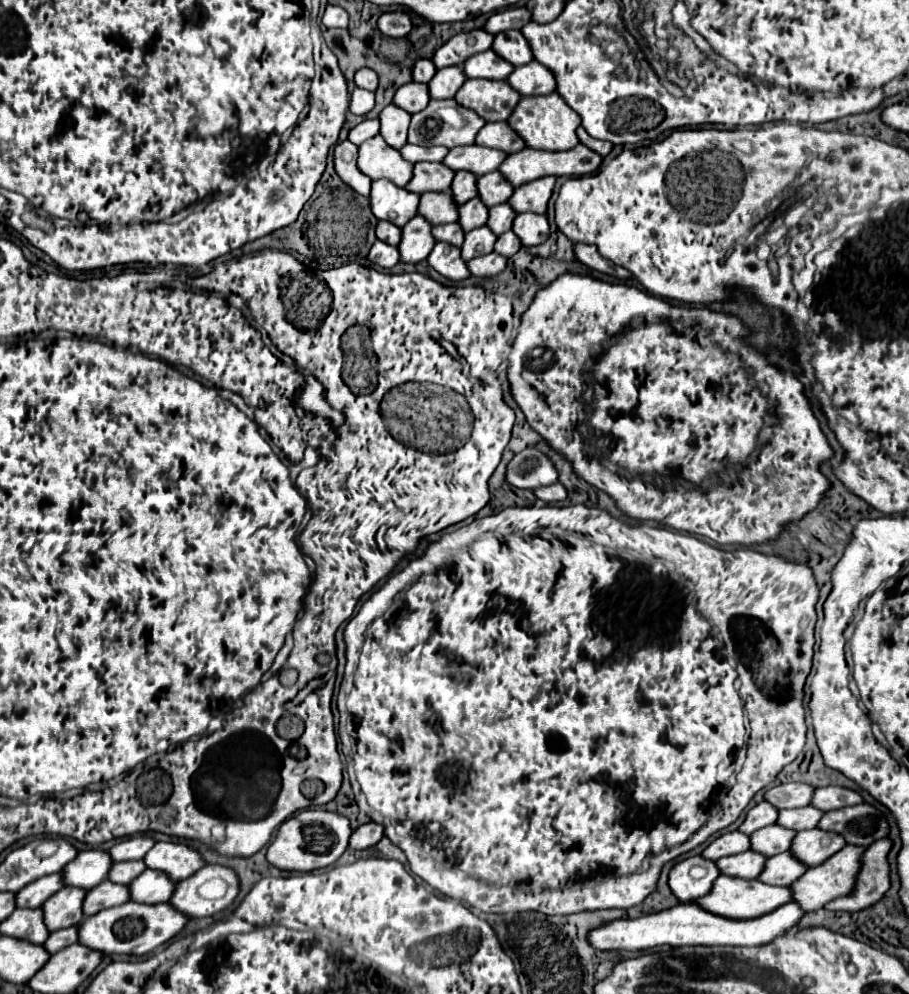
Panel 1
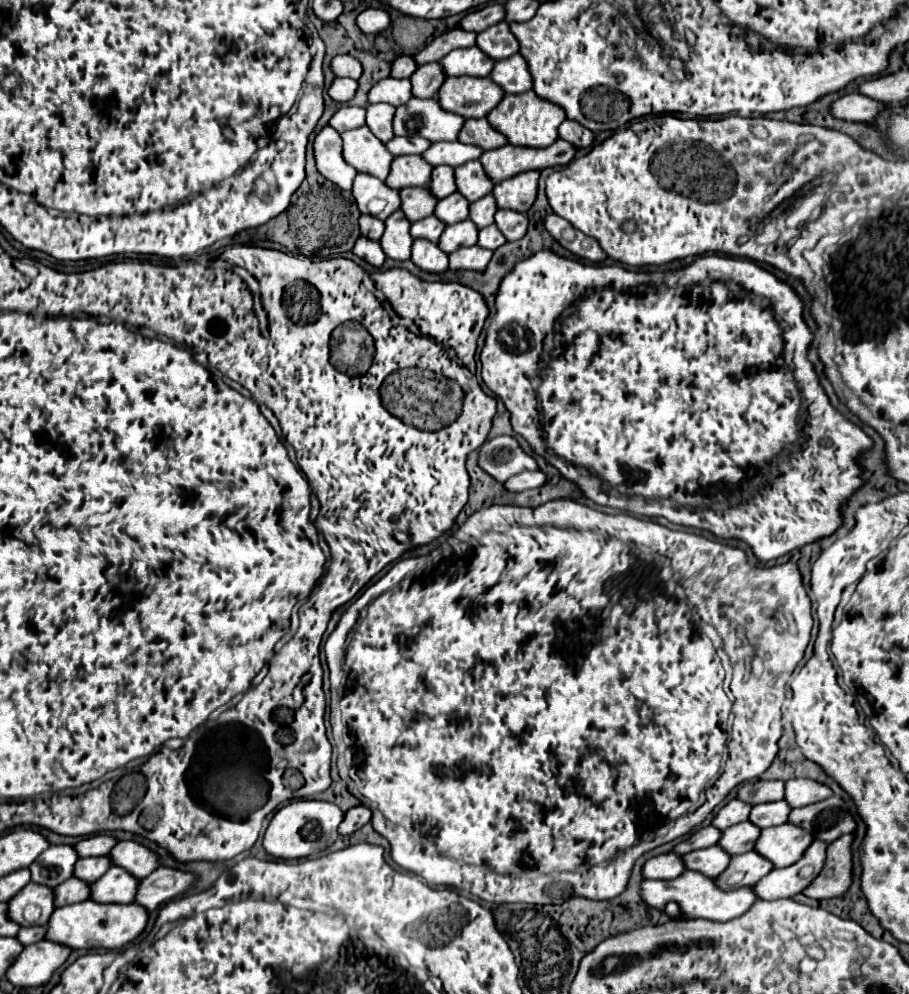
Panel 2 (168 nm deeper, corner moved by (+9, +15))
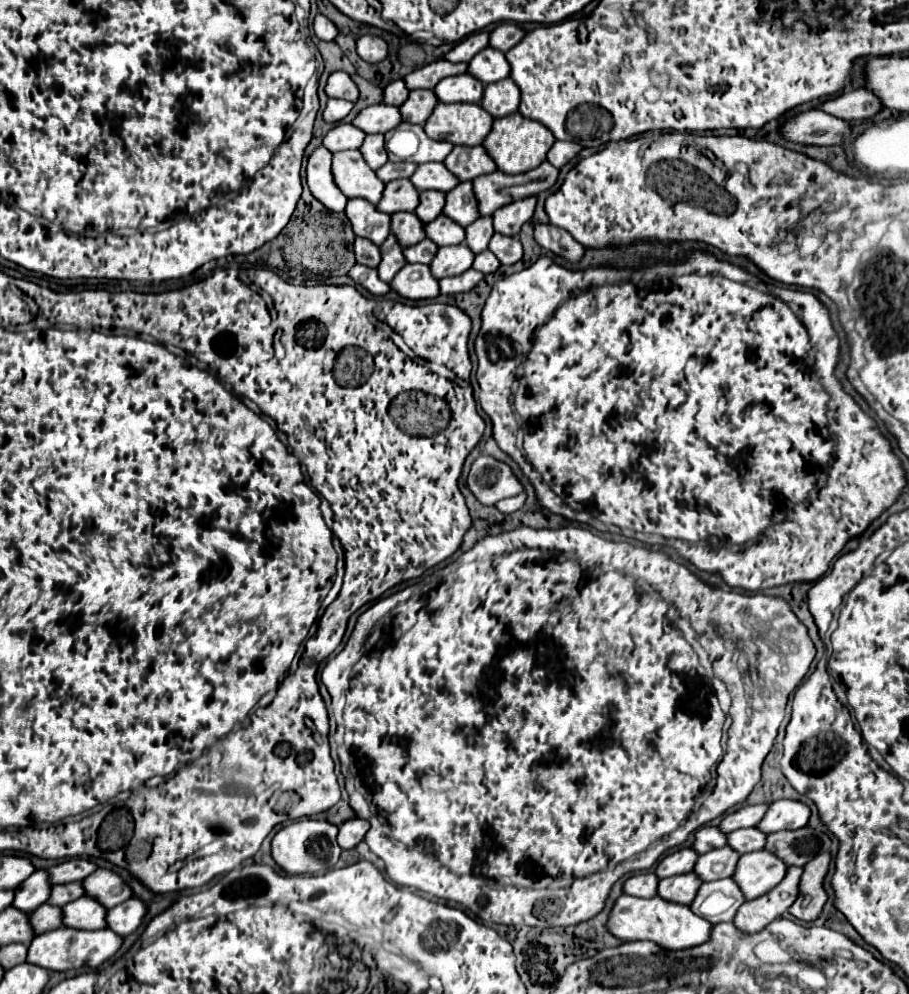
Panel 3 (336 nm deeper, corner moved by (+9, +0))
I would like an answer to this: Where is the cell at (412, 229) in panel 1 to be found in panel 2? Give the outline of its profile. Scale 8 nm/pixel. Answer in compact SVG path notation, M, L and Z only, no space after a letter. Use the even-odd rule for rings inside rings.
M401 210L393 212L385 220L385 232L379 242L381 242L381 248L387 258L409 260L409 252L411 252L411 244L413 244L413 236L409 236L409 228L411 228L411 224Z

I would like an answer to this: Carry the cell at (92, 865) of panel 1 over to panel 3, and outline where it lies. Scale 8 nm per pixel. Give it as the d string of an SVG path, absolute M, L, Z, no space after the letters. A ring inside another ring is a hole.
M37 869L25 883L21 883L21 887L15 889L13 907L33 913L41 903L49 899L51 889L53 889L53 883L49 873L45 869Z

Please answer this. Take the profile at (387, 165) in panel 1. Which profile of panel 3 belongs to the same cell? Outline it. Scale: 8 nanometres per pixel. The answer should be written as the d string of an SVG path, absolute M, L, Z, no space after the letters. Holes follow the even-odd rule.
M359 149L333 153L333 177L347 197L363 197L373 205L383 197L385 183L377 179L377 173L365 163Z

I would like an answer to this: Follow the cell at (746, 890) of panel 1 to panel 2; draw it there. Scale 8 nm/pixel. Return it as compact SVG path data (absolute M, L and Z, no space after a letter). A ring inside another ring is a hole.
M685 870L681 876L673 878L673 880L643 880L641 882L641 900L643 904L647 904L649 908L655 910L665 910L667 902L677 902L679 910L681 910L681 920L693 920L693 918L703 918L703 920L713 920L713 922L727 922L733 918L739 918L741 914L745 914L749 910L749 906L757 900L757 896L753 894L751 888L739 888L739 890L719 890L715 886L713 878L701 876L699 872L689 872Z

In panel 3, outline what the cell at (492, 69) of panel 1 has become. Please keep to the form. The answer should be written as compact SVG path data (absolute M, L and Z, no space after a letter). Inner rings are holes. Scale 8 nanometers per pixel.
M461 73L441 79L435 87L435 95L443 103L479 103L483 97L483 83L479 79L473 79L473 75L469 73Z

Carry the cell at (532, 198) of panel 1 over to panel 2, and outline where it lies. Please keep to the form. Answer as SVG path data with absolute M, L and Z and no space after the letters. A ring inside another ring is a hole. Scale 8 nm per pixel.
M523 172L521 176L513 176L513 180L503 180L497 184L493 188L497 208L527 212L537 196L537 180L539 172Z

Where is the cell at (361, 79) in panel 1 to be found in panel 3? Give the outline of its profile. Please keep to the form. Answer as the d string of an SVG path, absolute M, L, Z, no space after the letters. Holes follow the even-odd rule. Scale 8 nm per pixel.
M335 71L329 81L327 81L327 87L325 87L325 93L329 97L337 97L337 99L347 99L347 101L357 101L359 97L359 91L357 91L357 85L353 83L353 79L349 75L345 75L343 71Z

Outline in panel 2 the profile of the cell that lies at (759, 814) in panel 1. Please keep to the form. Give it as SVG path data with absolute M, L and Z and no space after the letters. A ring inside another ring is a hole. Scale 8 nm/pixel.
M731 800L717 812L717 816L713 818L711 824L715 828L719 828L719 830L725 830L725 828L729 828L733 824L739 824L739 822L747 820L749 810L751 810L749 804L741 804L741 800Z

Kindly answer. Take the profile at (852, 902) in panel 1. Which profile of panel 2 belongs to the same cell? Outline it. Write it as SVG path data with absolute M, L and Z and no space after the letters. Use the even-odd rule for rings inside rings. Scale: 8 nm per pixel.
M845 834L827 846L827 860L819 876L803 890L807 898L827 900L841 896L851 884L851 842L853 836Z

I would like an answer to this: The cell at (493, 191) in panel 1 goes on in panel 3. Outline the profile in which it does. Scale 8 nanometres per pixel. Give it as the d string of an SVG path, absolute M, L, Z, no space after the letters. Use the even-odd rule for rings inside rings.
M461 181L455 189L447 193L447 203L443 213L457 221L461 227L467 227L479 217L477 211L477 197L473 195L473 183L471 181Z

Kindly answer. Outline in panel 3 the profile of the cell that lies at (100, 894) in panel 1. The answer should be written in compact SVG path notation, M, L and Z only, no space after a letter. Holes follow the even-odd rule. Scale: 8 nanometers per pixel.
M49 903L41 905L31 913L31 925L37 935L61 927L61 907L53 907Z

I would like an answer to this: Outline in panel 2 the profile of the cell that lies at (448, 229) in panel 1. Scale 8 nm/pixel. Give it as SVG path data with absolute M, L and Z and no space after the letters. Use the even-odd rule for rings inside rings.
M427 216L427 218L411 224L411 236L413 238L425 238L431 242L437 242L443 230L445 230L445 224L441 224L441 220L437 220L435 216Z

